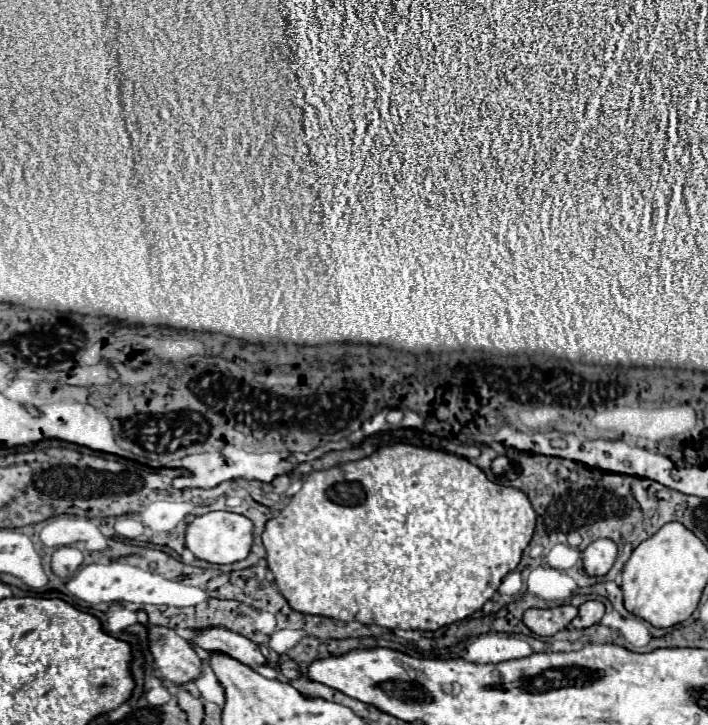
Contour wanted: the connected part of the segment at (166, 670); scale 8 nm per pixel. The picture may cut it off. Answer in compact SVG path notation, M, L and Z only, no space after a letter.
M149 626L149 642L157 668L171 682L187 684L203 674L201 658L173 628Z

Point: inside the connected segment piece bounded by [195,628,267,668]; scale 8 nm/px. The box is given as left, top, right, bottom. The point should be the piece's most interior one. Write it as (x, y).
(215, 639)

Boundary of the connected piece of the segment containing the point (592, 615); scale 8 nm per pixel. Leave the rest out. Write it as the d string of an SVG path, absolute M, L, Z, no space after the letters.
M587 600L587 602L583 602L579 606L579 614L577 614L577 618L571 620L569 626L571 628L589 628L589 626L597 624L603 618L603 614L605 614L603 602L599 602L599 600Z

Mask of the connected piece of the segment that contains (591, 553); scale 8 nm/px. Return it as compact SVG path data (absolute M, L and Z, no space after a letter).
M609 538L593 540L581 552L581 558L583 558L585 572L589 576L605 576L611 570L615 558L617 558L617 544Z

